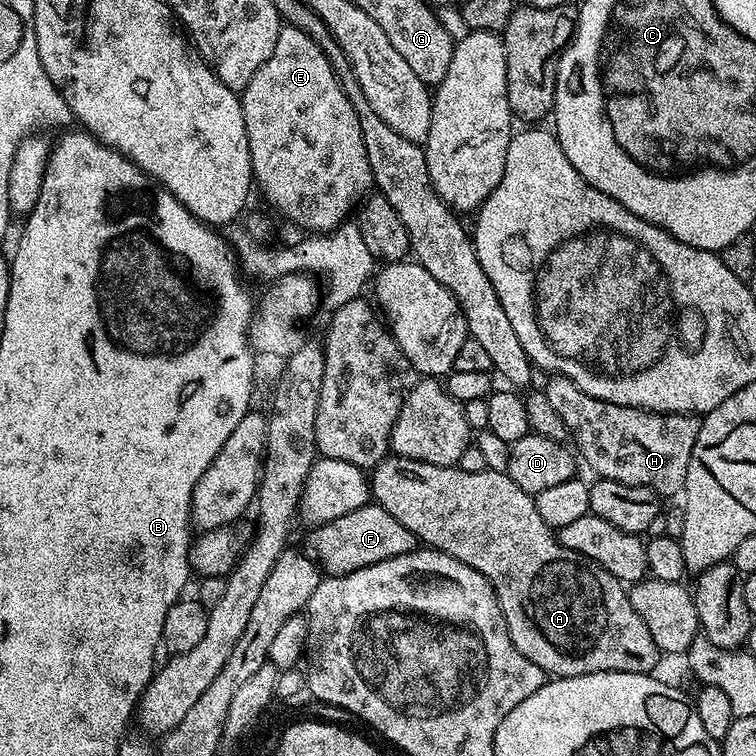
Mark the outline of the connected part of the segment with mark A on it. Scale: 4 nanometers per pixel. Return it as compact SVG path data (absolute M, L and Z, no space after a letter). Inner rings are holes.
M389 454L385 456L382 463L371 469L370 496L393 518L398 518L398 522L402 522L402 526L406 526L406 530L410 530L415 534L421 545L450 554L454 558L458 558L458 562L466 562L466 566L478 570L478 574L482 574L488 579L496 595L498 606L502 610L510 640L514 642L514 646L519 652L526 658L530 658L530 662L534 662L534 666L541 668L549 677L585 676L586 674L598 674L599 672L642 672L648 674L653 671L652 667L662 659L662 653L656 647L654 638L650 638L650 630L646 626L646 622L642 622L642 618L638 618L638 610L634 610L634 606L630 606L630 598L625 585L611 576L598 562L594 562L590 558L562 546L559 535L549 528L546 522L542 522L542 514L538 514L534 496L527 493L526 490L520 489L518 483L512 481L508 473L486 471L470 474L458 466L418 462L414 458Z

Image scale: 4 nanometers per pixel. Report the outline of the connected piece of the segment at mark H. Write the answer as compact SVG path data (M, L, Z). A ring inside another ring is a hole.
M552 374L547 379L548 385L543 385L542 391L550 400L550 405L554 406L558 418L566 422L571 443L579 459L583 463L585 460L597 472L595 475L599 479L626 482L630 486L646 486L661 498L672 496L675 492L676 495L683 493L690 454L694 454L694 442L698 442L701 421L699 415L686 412L647 412L641 408L618 406L614 402L599 400L578 390L578 386L574 386L574 382L570 382L570 378L565 376Z

